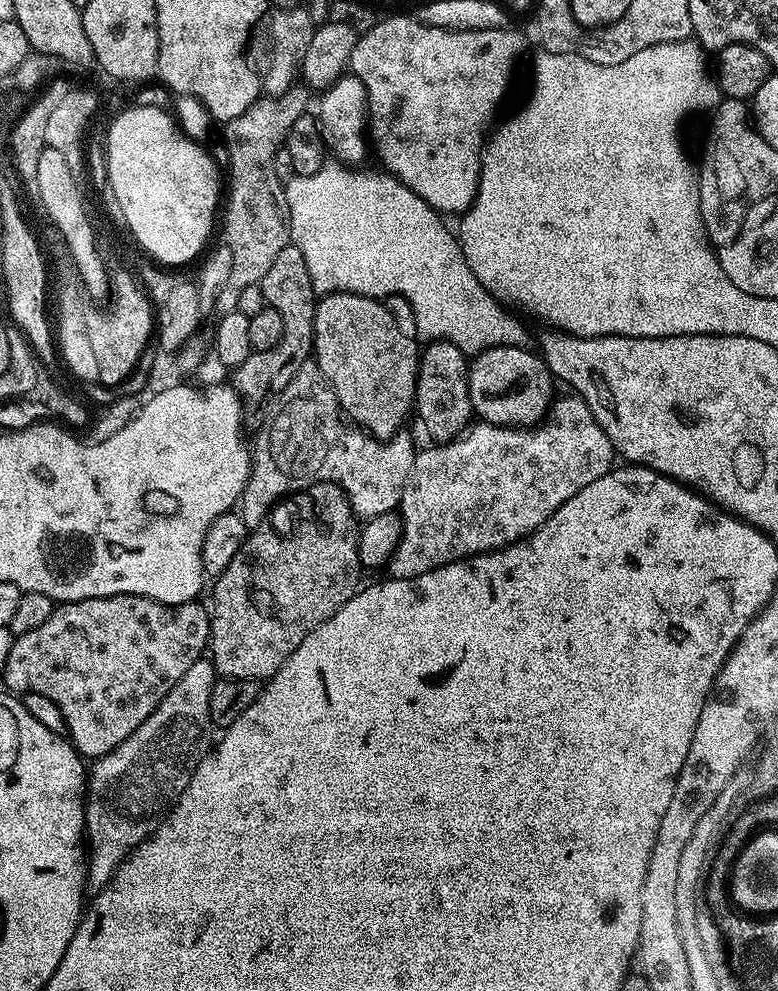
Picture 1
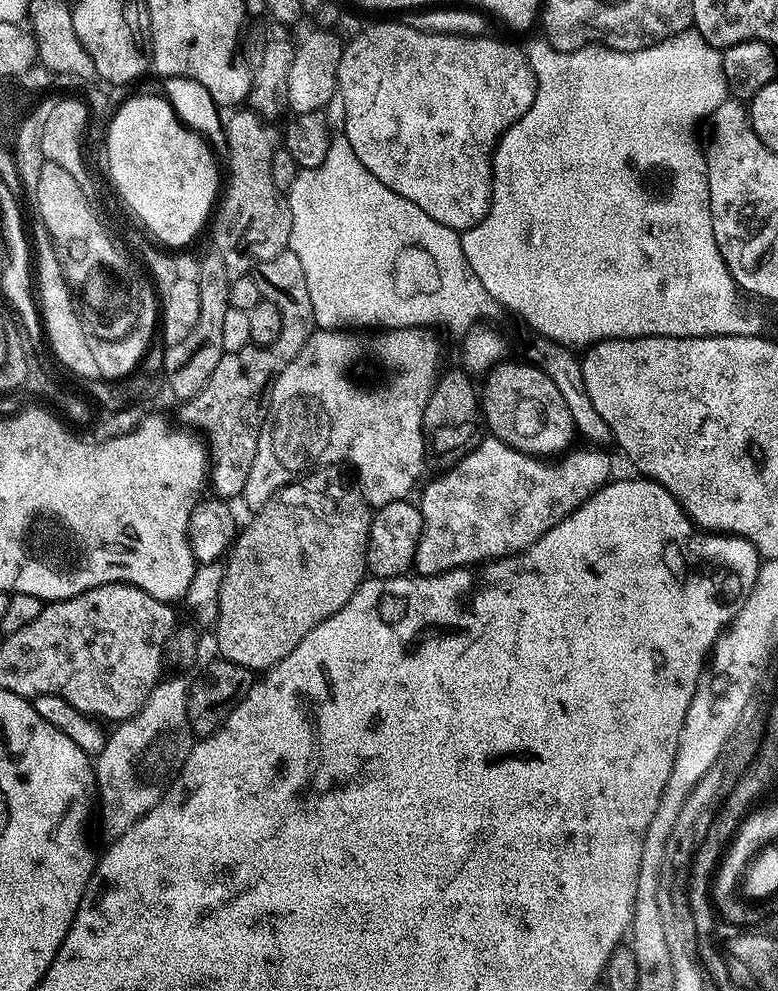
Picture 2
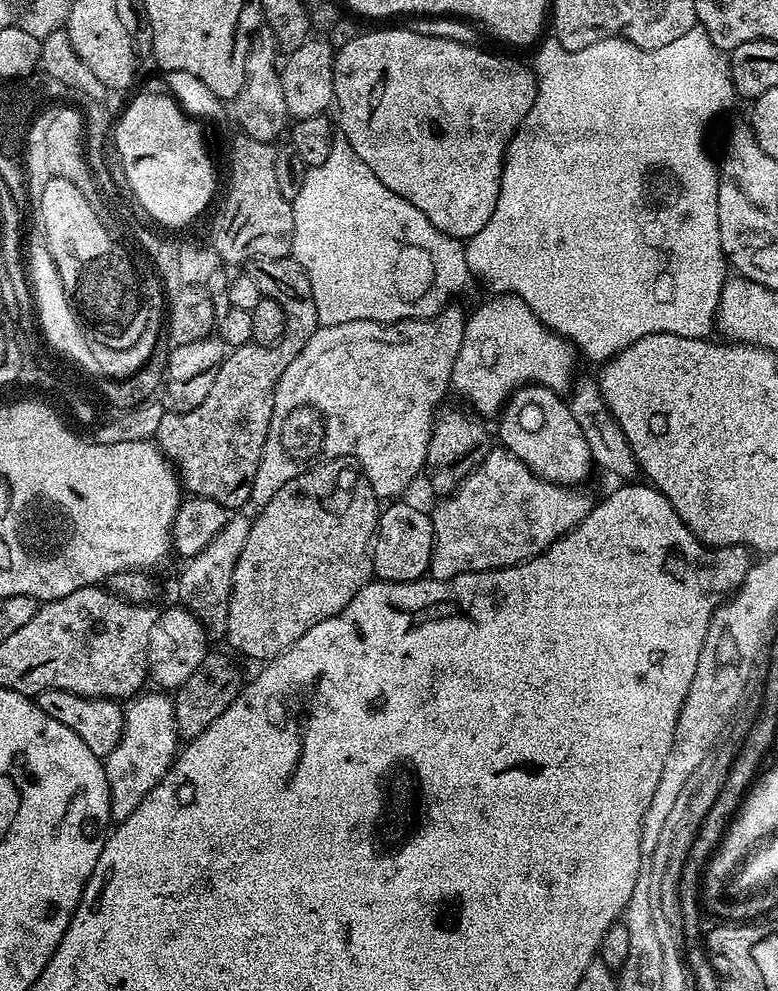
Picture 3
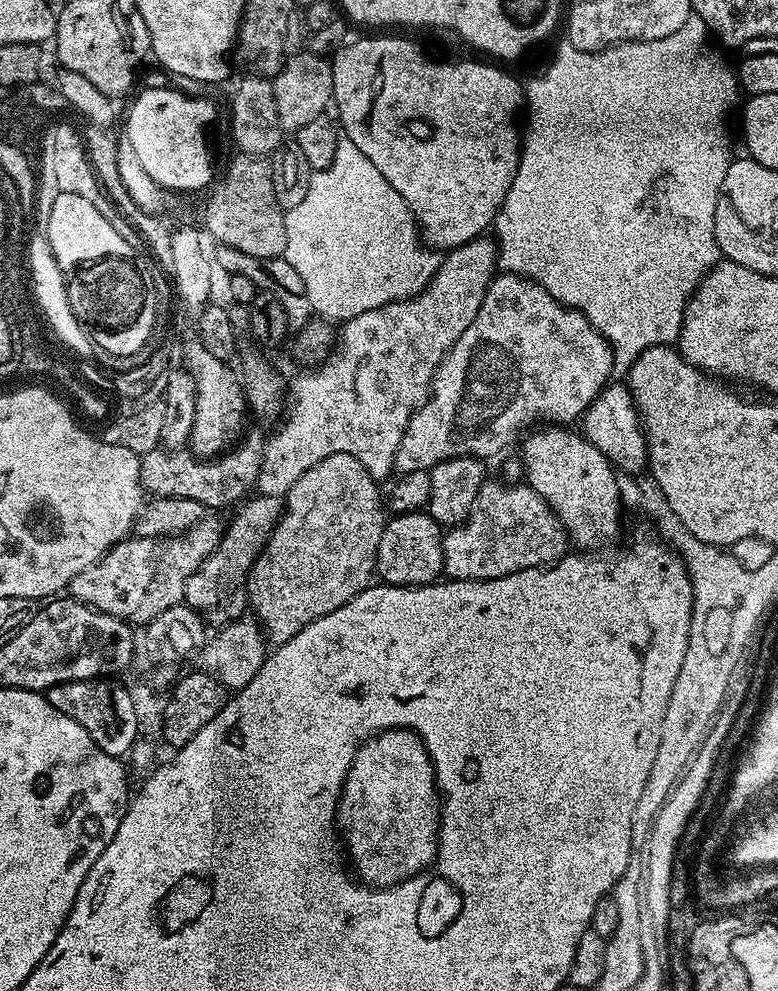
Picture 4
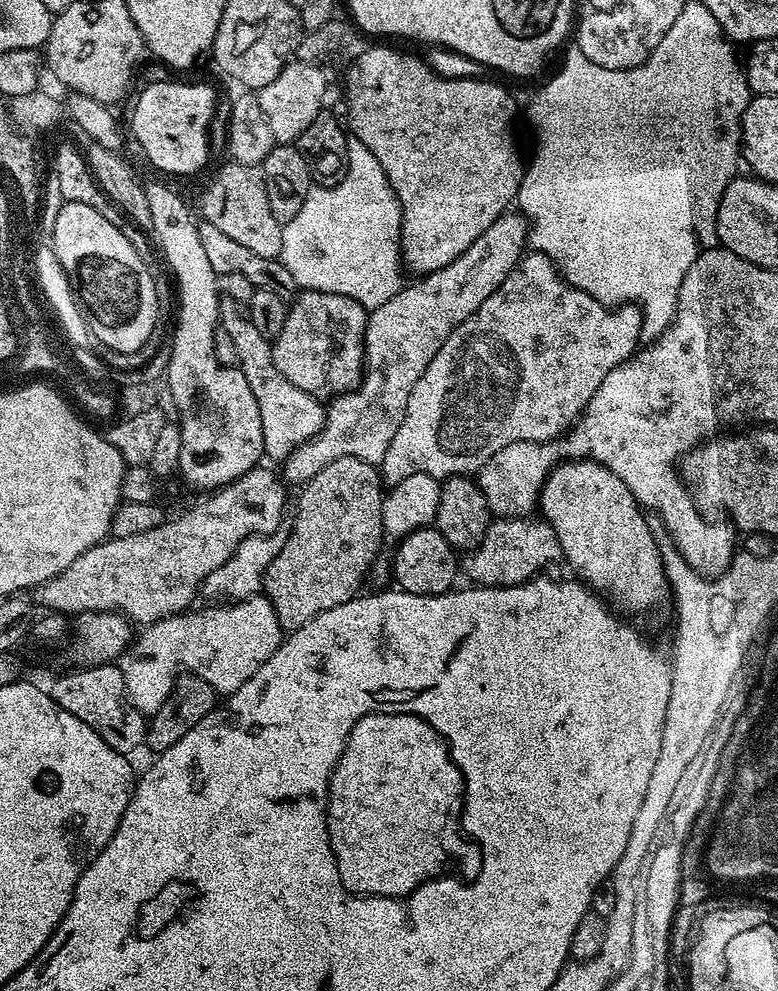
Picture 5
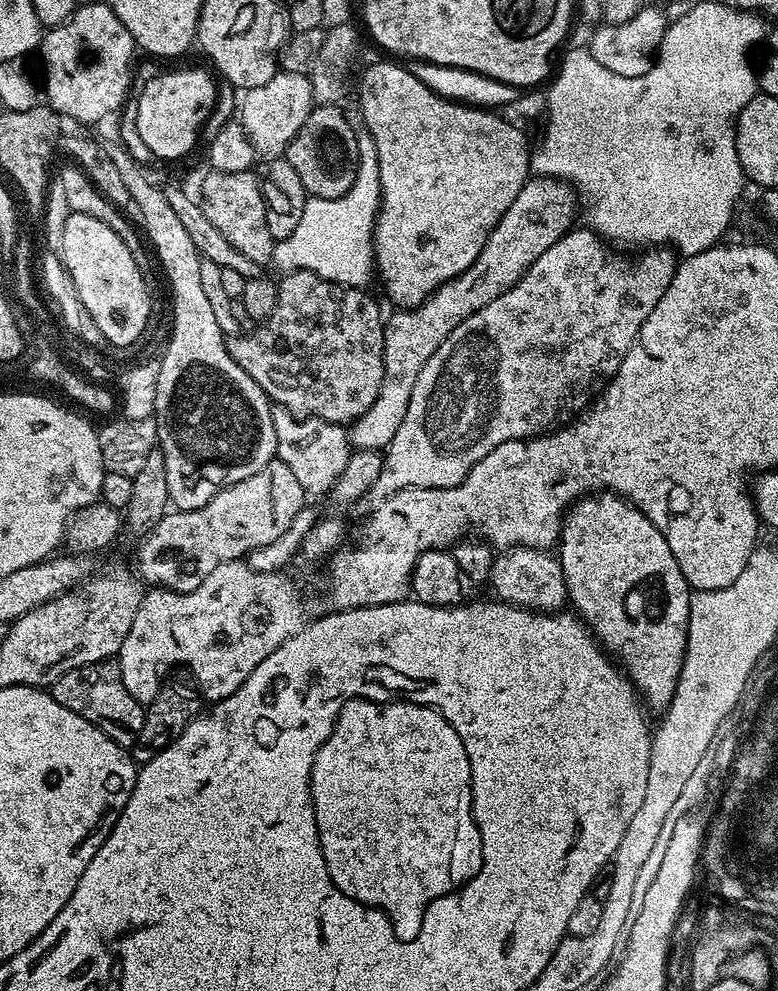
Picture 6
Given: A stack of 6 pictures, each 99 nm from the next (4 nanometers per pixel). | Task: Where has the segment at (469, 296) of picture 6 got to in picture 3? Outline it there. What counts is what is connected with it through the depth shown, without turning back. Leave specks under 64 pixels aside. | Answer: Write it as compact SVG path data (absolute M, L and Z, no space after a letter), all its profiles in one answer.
M456 307L443 308L438 315L425 320L399 320L393 324L359 320L358 322L342 322L338 326L317 327L310 342L306 342L306 346L302 346L298 358L294 358L294 362L290 362L290 366L286 366L282 378L278 378L278 386L274 390L274 414L270 414L270 430L266 434L266 446L262 446L262 462L258 466L258 474L254 474L251 503L262 506L266 502L270 502L270 498L274 498L274 494L278 494L278 490L282 490L282 486L286 486L286 482L295 480L296 477L304 473L305 468L312 467L321 458L324 460L339 460L341 458L355 460L364 472L365 478L370 482L374 494L381 501L388 502L393 498L403 497L405 495L403 492L411 486L412 479L425 471L424 459L427 454L428 440L432 436L433 419L438 409L445 403L444 395L449 395L454 362L458 358L458 350L462 350L466 312Z

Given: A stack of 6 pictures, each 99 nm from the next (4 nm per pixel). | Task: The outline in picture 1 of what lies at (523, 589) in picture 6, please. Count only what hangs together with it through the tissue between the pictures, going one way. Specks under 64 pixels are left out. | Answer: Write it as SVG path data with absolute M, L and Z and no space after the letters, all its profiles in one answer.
M557 395L548 409L548 415L531 428L506 428L498 424L476 422L459 438L417 451L414 466L406 478L406 486L400 495L398 515L401 520L401 536L396 549L386 565L386 572L393 580L412 580L423 572L463 560L466 556L478 556L482 552L494 552L507 544L523 541L532 535L546 518L550 518L578 490L598 482L614 467L614 449L610 438L598 426L590 406L581 396Z

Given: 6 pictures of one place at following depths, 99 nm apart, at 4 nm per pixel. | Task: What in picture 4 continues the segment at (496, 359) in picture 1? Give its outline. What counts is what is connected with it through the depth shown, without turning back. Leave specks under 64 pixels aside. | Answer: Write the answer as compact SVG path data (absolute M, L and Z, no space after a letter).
M544 426L539 430L532 430L523 437L524 460L522 472L526 477L528 487L539 494L550 506L550 510L564 524L568 531L568 539L577 549L592 550L595 544L603 540L616 540L620 536L620 482L617 469L587 440L579 431L568 426Z

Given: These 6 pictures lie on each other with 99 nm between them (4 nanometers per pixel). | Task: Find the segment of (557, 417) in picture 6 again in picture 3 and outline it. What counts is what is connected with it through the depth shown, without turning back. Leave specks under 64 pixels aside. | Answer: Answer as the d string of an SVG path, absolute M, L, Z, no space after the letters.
M511 294L491 298L467 317L462 350L458 350L452 371L451 391L457 392L473 413L484 418L495 417L509 396L525 384L541 384L543 388L567 393L578 372L578 352L572 341L546 327L522 298Z

